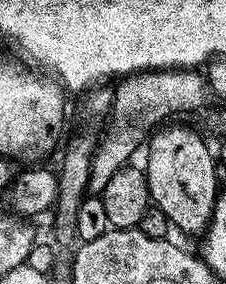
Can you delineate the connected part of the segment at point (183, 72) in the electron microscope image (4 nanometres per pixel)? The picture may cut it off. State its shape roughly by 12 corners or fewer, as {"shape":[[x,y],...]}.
{"shape":[[201,71],[119,79],[88,188],[101,194],[159,125],[205,109]]}

